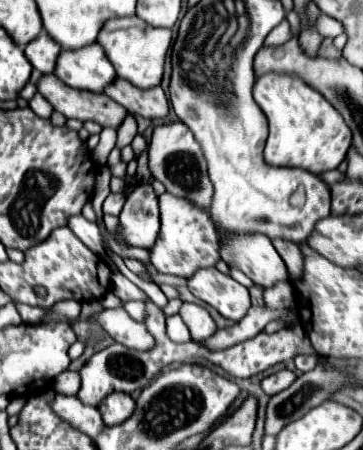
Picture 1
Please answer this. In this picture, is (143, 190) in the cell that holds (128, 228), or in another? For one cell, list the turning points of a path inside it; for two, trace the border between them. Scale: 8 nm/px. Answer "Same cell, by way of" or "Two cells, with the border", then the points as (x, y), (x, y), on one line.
Same cell, by way of (128, 209)

